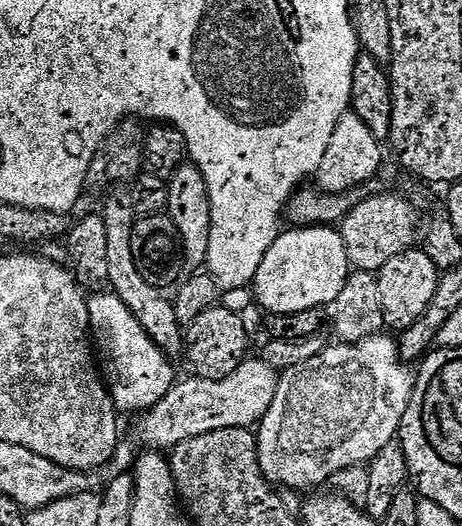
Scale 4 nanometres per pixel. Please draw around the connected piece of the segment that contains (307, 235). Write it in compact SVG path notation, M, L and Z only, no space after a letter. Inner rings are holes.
M334 226L316 228L294 228L290 232L283 231L276 242L264 254L264 262L260 262L260 270L256 270L256 278L252 285L252 293L258 299L260 307L266 314L294 314L296 310L309 308L325 309L340 295L340 287L352 273L349 263L339 266L334 259L340 256L344 246L341 231ZM330 280L332 288L318 288L313 292L313 284L322 284Z

